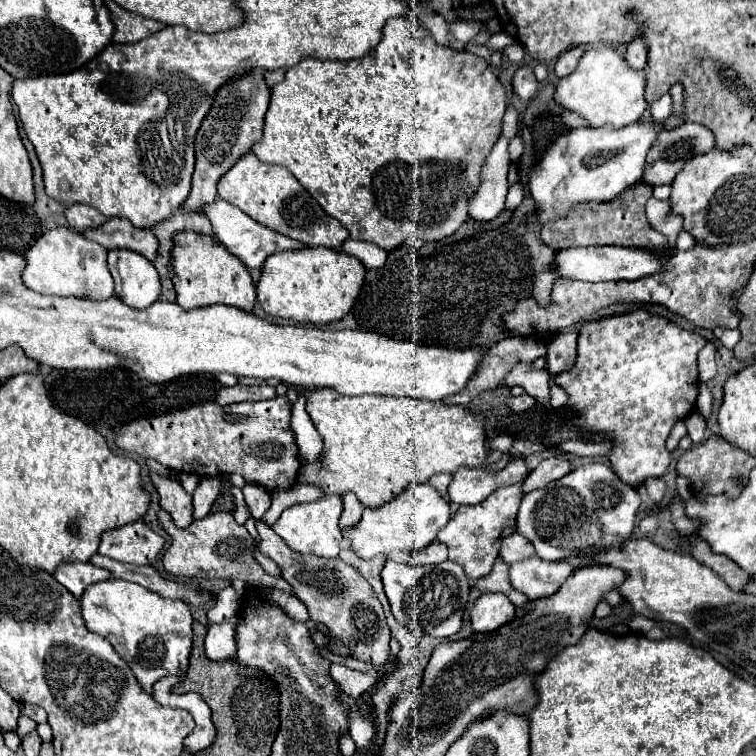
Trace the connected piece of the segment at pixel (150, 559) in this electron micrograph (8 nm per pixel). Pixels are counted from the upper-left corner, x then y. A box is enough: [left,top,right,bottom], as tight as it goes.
[100,519,166,565]

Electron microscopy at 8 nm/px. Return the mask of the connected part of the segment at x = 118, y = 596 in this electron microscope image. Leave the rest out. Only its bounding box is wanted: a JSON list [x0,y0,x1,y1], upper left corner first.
[80,579,192,691]

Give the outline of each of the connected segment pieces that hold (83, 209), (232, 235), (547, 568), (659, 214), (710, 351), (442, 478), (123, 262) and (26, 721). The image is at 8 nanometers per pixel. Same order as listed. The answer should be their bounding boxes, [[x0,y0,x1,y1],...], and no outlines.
[[64,203,106,231],[202,199,302,269],[510,557,574,601],[646,199,682,245],[698,341,716,383],[428,475,452,501],[108,251,160,309],[16,715,36,737]]

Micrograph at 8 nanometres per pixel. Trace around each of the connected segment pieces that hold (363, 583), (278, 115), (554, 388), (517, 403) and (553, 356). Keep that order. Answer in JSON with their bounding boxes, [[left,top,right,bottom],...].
[[256,521,390,669],[254,19,506,251],[550,377,566,407],[508,393,538,413],[546,331,576,375]]

